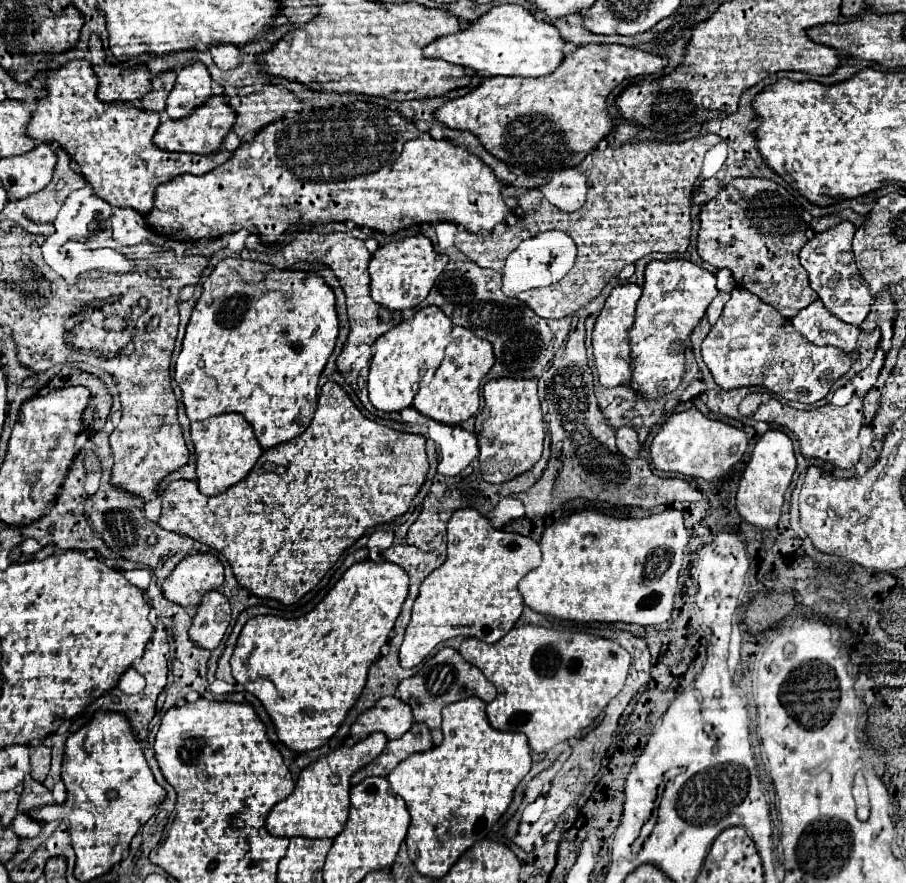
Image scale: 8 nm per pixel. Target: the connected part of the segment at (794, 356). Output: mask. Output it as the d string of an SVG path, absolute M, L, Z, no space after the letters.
M746 288L732 290L732 298L724 306L722 316L702 342L702 358L720 388L732 390L742 386L764 386L782 398L802 404L822 400L834 380L850 370L856 356L858 352L846 356L846 352L838 352L836 348L812 344L798 334L780 312L766 306L766 302Z

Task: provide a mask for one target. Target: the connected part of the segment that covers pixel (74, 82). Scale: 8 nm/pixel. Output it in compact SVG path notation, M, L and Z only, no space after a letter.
M74 60L64 66L60 66L56 72L48 74L46 80L46 98L38 100L38 108L32 114L32 120L28 124L28 136L40 142L58 142L80 166L82 176L88 180L88 184L94 188L94 194L106 200L110 206L116 208L134 208L140 214L148 214L154 198L154 190L158 184L172 180L180 174L206 174L212 168L224 164L234 152L220 150L208 156L200 154L182 154L182 152L168 152L160 150L152 138L156 134L156 128L160 124L160 114L136 108L132 102L102 102L94 94L94 86L98 86L96 74L90 64L82 64L88 60Z

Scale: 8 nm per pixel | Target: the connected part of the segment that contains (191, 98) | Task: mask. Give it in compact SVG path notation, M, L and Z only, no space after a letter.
M202 62L186 64L174 82L174 88L170 90L166 98L166 114L176 120L188 116L196 106L204 104L210 96L212 78Z

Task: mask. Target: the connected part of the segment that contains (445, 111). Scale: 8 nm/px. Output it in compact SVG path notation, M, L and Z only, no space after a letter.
M584 44L574 52L566 54L562 66L558 66L552 74L540 78L508 78L508 76L492 76L484 78L474 90L466 96L452 98L442 104L434 118L458 130L470 130L480 138L484 148L492 152L496 158L506 162L508 166L516 166L528 170L528 174L544 174L556 172L564 168L572 168L584 160L588 152L596 148L596 144L612 130L612 120L606 112L606 96L626 78L632 76L648 76L656 74L666 66L666 60L636 48L620 46L620 44Z

